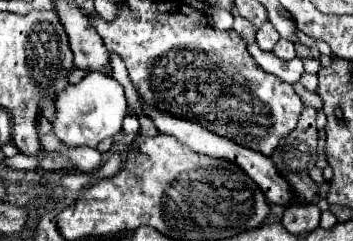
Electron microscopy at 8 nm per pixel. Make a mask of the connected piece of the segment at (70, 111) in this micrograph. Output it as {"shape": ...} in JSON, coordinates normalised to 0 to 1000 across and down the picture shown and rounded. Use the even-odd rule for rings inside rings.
{"shape":[[[249,303],[227,344],[193,353],[176,394],[159,411],[159,494],[147,502],[159,568],[198,602],[244,602],[244,610],[272,610],[289,577],[329,568],[346,544],[346,502],[357,485],[357,402],[346,353],[295,303]]]}

